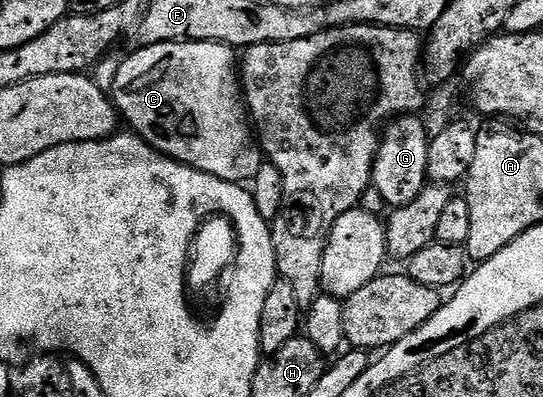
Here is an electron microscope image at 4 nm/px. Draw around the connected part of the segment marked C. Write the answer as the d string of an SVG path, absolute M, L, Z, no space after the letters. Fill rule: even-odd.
M146 44L134 52L114 72L112 103L121 119L131 124L155 152L186 164L189 168L212 174L224 182L245 185L261 170L264 153L252 135L252 124L240 87L235 49L226 44Z

